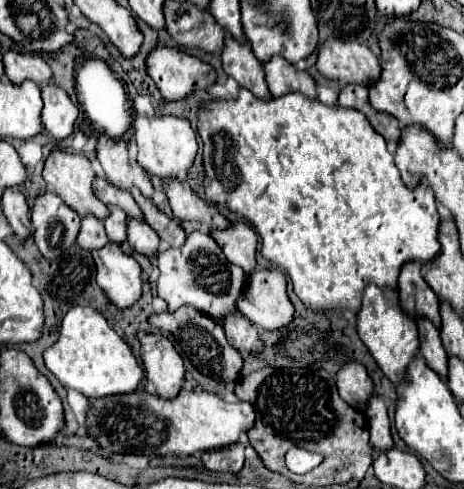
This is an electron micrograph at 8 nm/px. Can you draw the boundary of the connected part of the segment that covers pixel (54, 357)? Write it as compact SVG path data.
M77 306L65 314L57 342L43 352L43 358L45 366L59 378L63 386L75 388L87 398L133 392L143 378L143 370L139 368L131 348L109 326L103 314L91 306Z

